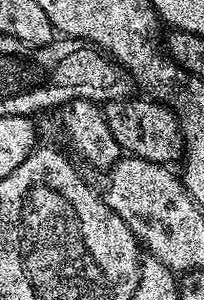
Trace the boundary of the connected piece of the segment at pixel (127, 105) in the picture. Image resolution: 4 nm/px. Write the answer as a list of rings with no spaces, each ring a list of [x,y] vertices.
[[[151,97],[132,98],[110,99],[103,104],[106,125],[110,125],[110,133],[114,133],[114,141],[118,141],[121,152],[127,153],[133,159],[145,159],[151,163],[179,164],[182,159],[182,148],[184,146],[184,134],[180,128],[180,118],[172,112],[171,107]]]

